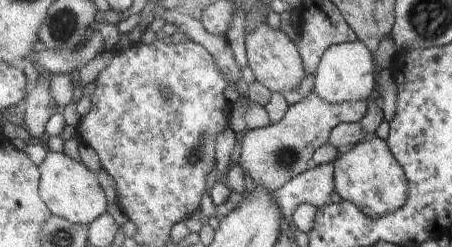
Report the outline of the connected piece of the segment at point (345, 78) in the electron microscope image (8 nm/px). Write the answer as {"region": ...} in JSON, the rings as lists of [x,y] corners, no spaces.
{"region":[[[361,40],[329,47],[315,73],[315,89],[327,103],[369,101],[376,95],[379,67],[373,52]]]}

